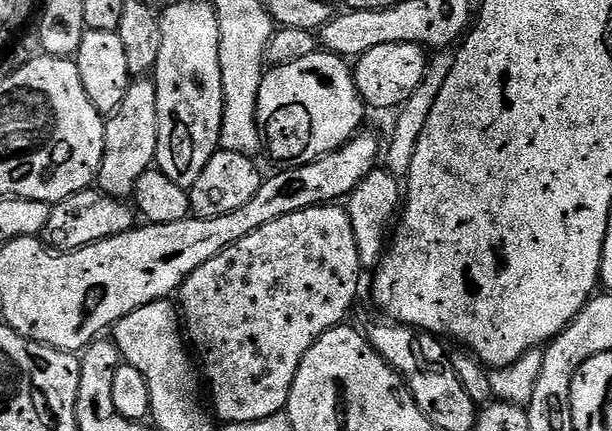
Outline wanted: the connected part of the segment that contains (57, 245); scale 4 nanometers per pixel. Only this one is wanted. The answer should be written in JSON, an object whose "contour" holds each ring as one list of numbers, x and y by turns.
{"contour":[[90,187,71,195,67,199,56,202,50,208,47,227,43,234,43,240,50,250,59,253,73,253,88,245,99,243,103,239,111,239,120,233,134,228,135,213,129,209,124,200,109,197,96,188]]}

